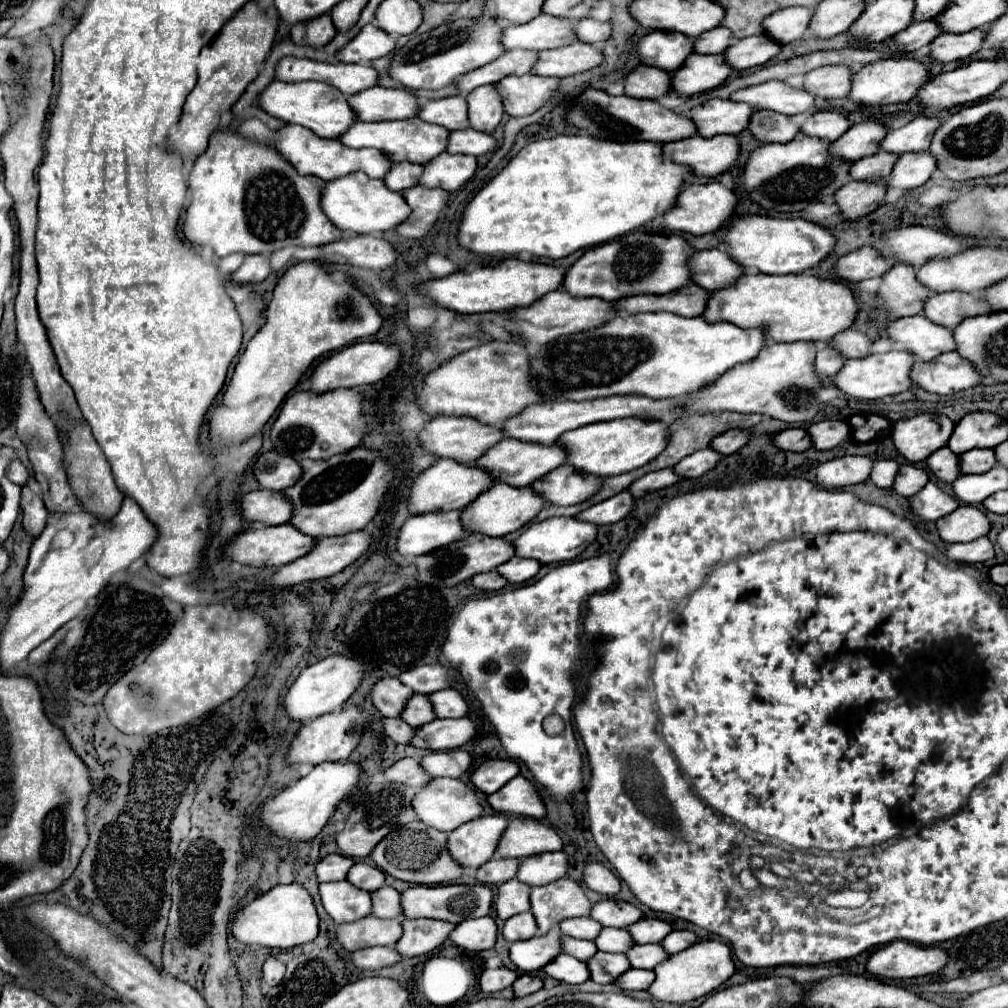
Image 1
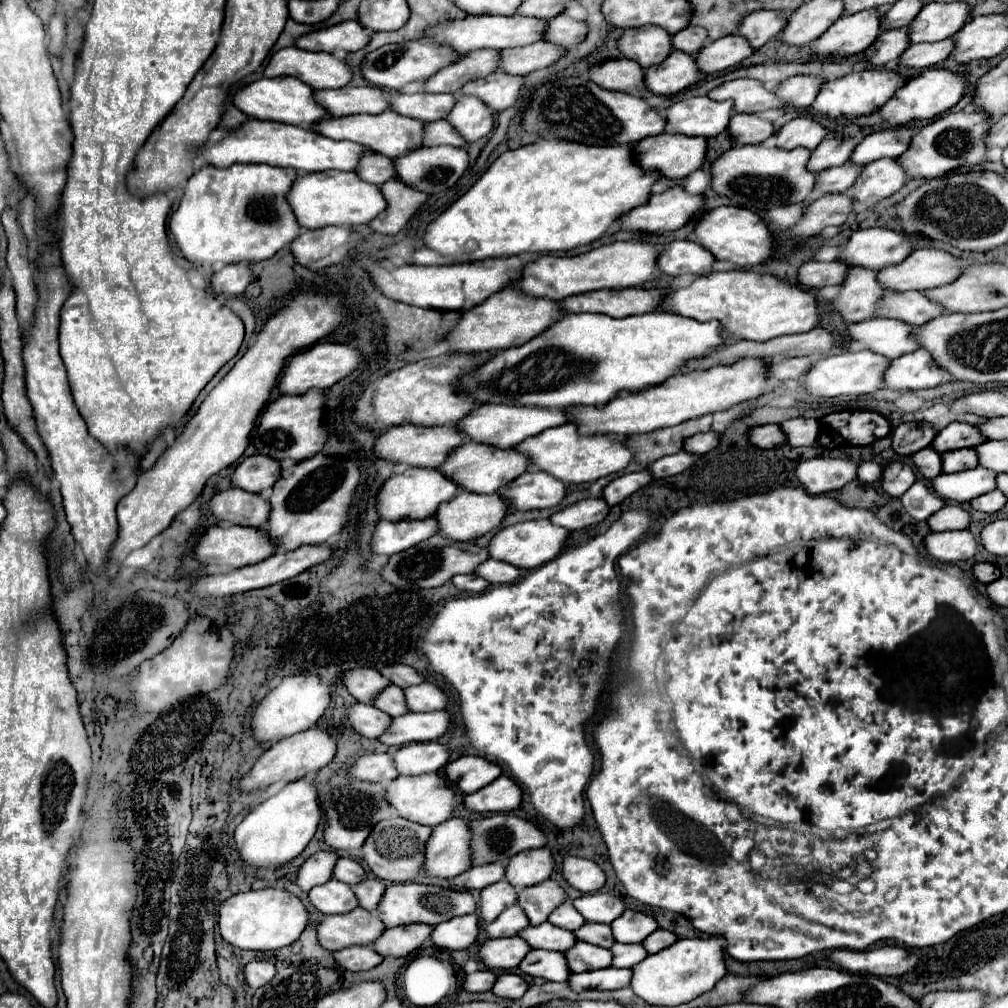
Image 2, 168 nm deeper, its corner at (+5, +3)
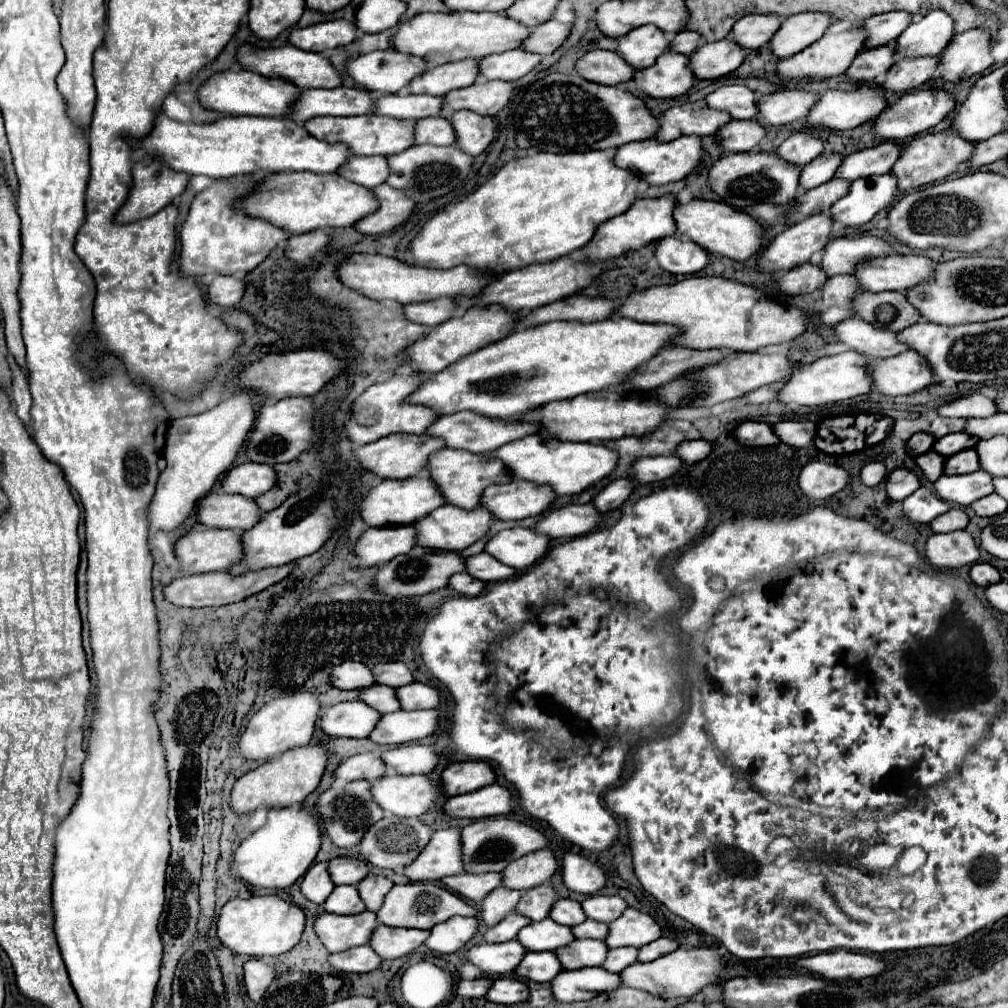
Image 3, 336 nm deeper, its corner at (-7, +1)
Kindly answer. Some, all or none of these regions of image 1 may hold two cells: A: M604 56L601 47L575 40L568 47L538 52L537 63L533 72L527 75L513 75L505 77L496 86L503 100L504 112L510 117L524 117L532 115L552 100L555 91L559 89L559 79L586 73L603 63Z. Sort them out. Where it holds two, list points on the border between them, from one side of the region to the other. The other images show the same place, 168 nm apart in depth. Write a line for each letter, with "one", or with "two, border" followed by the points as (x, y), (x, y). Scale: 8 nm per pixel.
A: two, border (531, 72), (543, 76), (555, 76), (558, 79)

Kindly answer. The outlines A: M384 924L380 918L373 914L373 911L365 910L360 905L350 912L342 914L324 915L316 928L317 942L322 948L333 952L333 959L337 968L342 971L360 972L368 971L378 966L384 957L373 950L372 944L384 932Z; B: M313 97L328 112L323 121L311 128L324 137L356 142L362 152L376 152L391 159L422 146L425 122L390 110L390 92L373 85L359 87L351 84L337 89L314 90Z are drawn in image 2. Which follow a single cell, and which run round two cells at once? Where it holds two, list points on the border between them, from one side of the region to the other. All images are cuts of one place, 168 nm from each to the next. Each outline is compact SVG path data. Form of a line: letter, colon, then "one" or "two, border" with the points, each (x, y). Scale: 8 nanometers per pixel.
A: two, border (368, 945), (348, 945), (337, 949), (333, 953)
B: two, border (389, 109), (375, 114), (328, 115)

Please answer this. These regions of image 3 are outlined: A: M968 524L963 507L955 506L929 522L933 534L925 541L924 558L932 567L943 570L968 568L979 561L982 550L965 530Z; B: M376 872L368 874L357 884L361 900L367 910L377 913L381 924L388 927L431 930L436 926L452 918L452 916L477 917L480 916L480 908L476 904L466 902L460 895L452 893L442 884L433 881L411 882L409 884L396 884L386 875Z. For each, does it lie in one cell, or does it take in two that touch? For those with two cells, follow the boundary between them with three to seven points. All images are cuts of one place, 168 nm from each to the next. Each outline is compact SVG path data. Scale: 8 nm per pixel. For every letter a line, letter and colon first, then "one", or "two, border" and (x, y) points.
A: two, border (964, 529), (948, 531), (933, 533)
B: two, border (395, 885), (385, 895), (377, 912)

